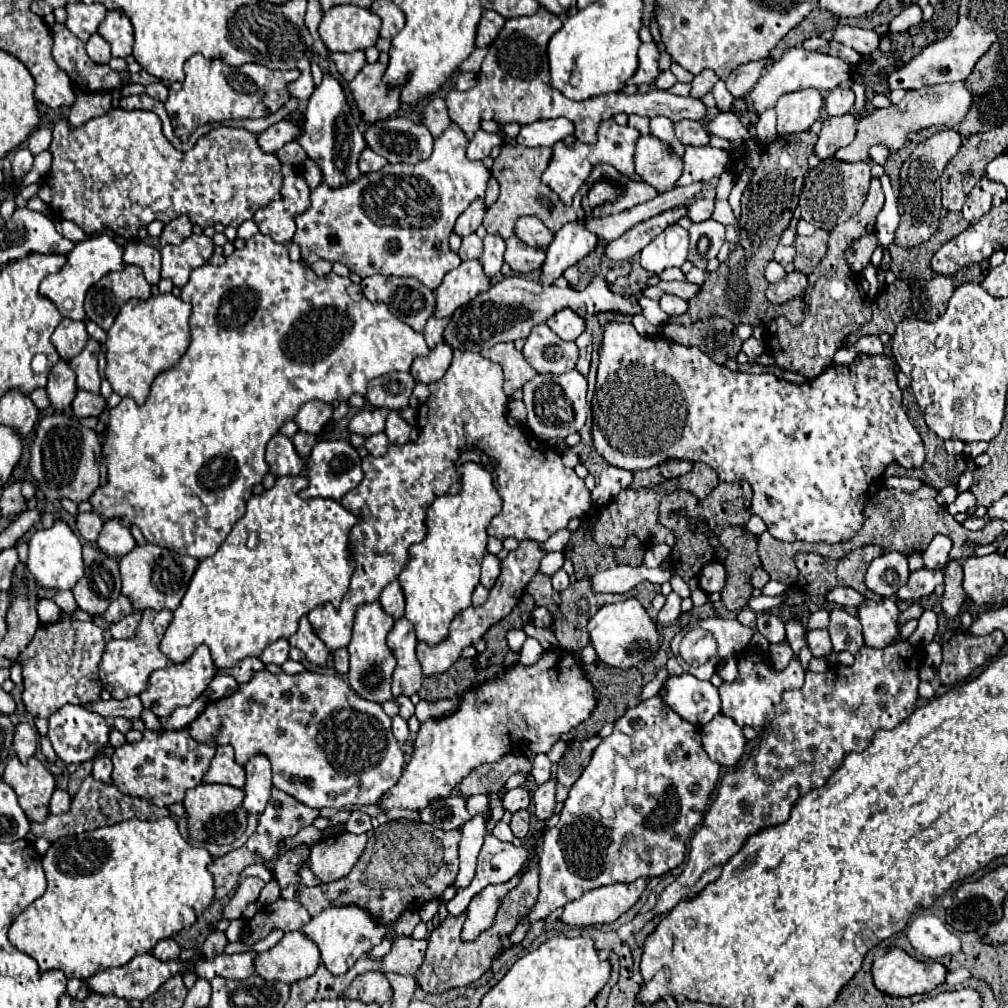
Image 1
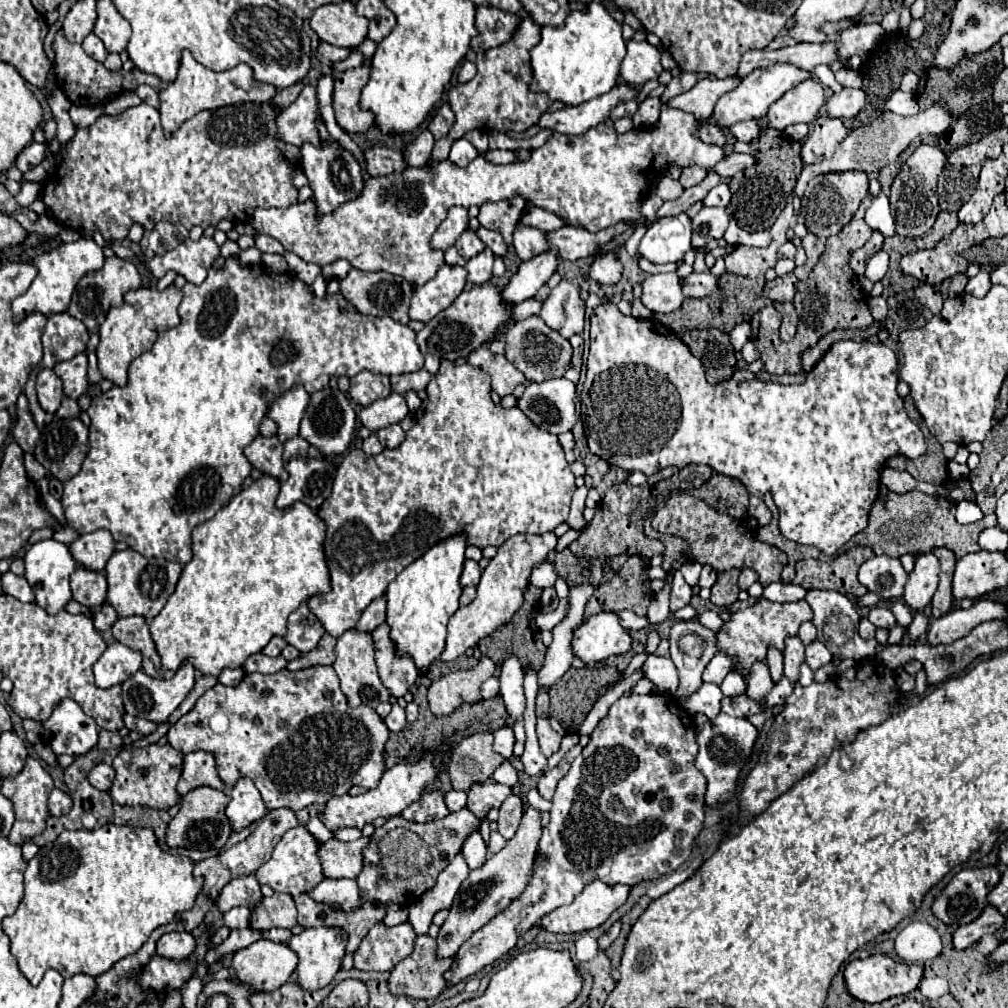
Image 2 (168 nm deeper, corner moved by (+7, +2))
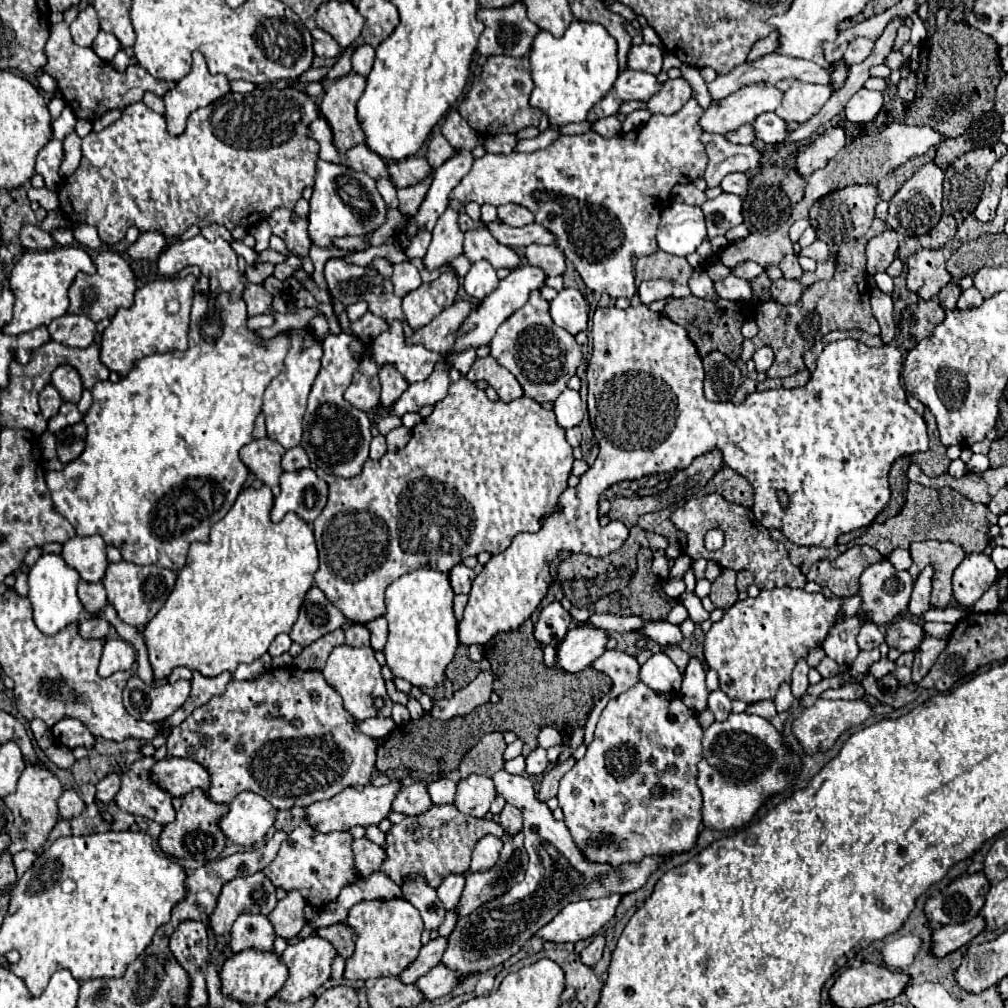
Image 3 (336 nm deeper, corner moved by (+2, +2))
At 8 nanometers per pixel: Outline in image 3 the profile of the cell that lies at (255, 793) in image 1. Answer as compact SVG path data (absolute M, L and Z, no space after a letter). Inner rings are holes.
M241 791L231 801L229 813L221 819L219 827L231 841L251 847L263 841L265 833L275 821L275 813L277 809L273 809L273 805L261 795L253 791Z

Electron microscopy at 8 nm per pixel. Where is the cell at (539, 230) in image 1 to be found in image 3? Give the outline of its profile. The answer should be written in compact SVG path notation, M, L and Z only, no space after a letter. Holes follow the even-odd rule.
M529 245L525 257L531 265L545 269L547 275L563 275L565 271L565 255L553 245Z

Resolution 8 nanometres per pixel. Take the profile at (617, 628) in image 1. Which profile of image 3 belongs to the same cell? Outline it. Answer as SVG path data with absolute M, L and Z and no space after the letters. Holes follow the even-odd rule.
M577 627L569 631L557 647L557 667L569 673L583 671L605 653L609 635L597 627Z

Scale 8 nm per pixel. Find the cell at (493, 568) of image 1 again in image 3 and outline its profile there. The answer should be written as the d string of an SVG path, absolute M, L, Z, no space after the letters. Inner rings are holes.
M457 563L449 571L449 581L451 581L451 587L455 593L469 593L473 579L475 579L475 571L463 563Z

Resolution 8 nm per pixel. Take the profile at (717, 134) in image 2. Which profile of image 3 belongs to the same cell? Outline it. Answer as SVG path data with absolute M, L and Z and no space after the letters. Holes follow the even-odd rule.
M743 125L743 127L739 127L737 131L731 131L731 133L727 133L725 137L727 137L731 143L749 145L749 143L753 143L753 139L755 139L755 133L753 133L753 127L751 127L751 125Z

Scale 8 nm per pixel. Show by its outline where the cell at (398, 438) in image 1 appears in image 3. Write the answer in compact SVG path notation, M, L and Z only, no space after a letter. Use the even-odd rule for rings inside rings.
M401 425L401 427L393 429L393 431L389 431L385 437L387 437L387 451L397 451L397 449L401 449L401 447L407 445L411 433L409 433L407 427Z

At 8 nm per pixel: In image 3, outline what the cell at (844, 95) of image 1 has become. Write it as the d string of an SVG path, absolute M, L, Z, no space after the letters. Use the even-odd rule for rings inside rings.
M859 89L845 105L845 117L847 121L853 121L853 123L869 123L875 119L881 105L883 105L881 91Z

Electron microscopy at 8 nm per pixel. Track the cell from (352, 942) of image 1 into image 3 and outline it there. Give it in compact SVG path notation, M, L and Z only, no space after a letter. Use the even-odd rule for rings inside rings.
M311 935L295 945L289 945L281 961L289 967L289 979L279 991L279 997L295 1003L315 993L325 981L331 979L331 963L335 961L335 947L319 935Z

